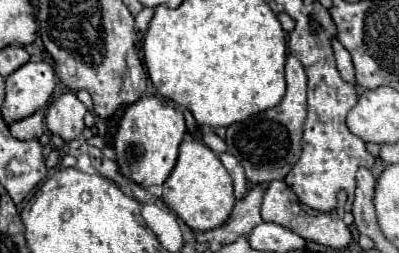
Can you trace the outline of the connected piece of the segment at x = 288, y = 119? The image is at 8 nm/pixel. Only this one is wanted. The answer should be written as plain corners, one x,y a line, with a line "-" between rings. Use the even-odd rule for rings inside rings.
289,55
285,63
285,80
285,97
277,107
227,127
227,151
237,157
237,161
245,167
247,179
257,185
283,179
301,157
303,123
307,117
307,73
301,61
293,55

